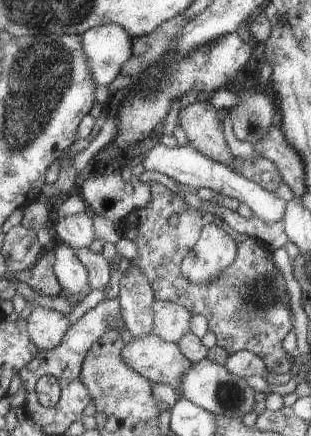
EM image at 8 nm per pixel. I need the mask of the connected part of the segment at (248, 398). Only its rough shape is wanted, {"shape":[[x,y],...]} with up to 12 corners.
{"shape":[[209,359],[183,374],[181,394],[242,420],[257,392]]}

